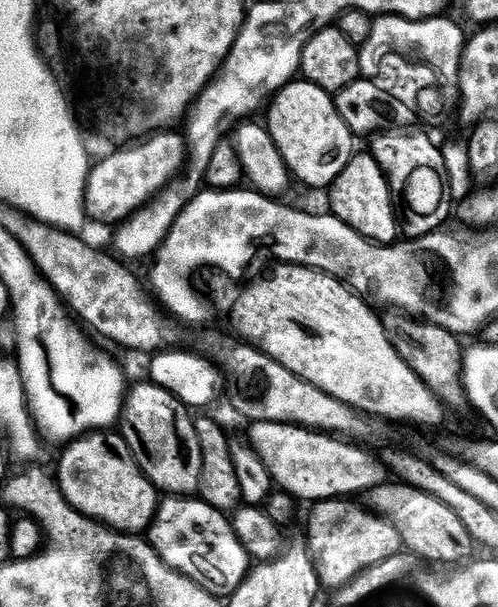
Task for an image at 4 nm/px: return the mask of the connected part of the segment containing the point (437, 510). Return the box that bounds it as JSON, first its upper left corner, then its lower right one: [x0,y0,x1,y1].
[372,483,476,567]

